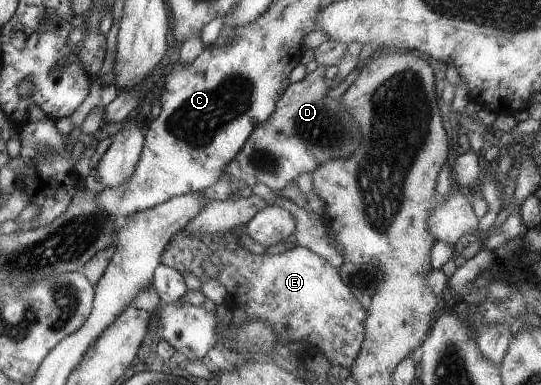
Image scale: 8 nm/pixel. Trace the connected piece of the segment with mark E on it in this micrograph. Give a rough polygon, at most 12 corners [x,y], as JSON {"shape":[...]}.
{"shape":[[180,230],[159,263],[226,288],[225,304],[350,369],[367,311],[302,246],[251,253]]}

